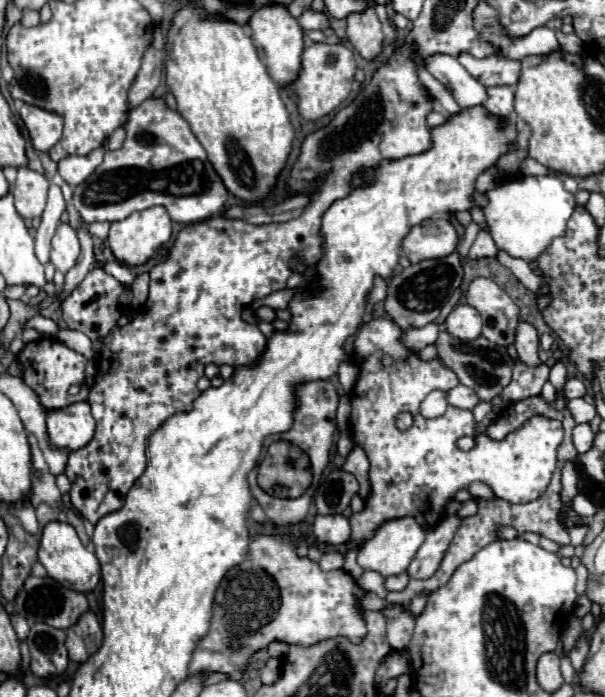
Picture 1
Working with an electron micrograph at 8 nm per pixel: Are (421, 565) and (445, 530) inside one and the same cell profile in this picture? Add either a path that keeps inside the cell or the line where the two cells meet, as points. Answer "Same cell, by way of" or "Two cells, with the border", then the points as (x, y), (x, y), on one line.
Same cell, by way of (428, 564), (440, 546)

